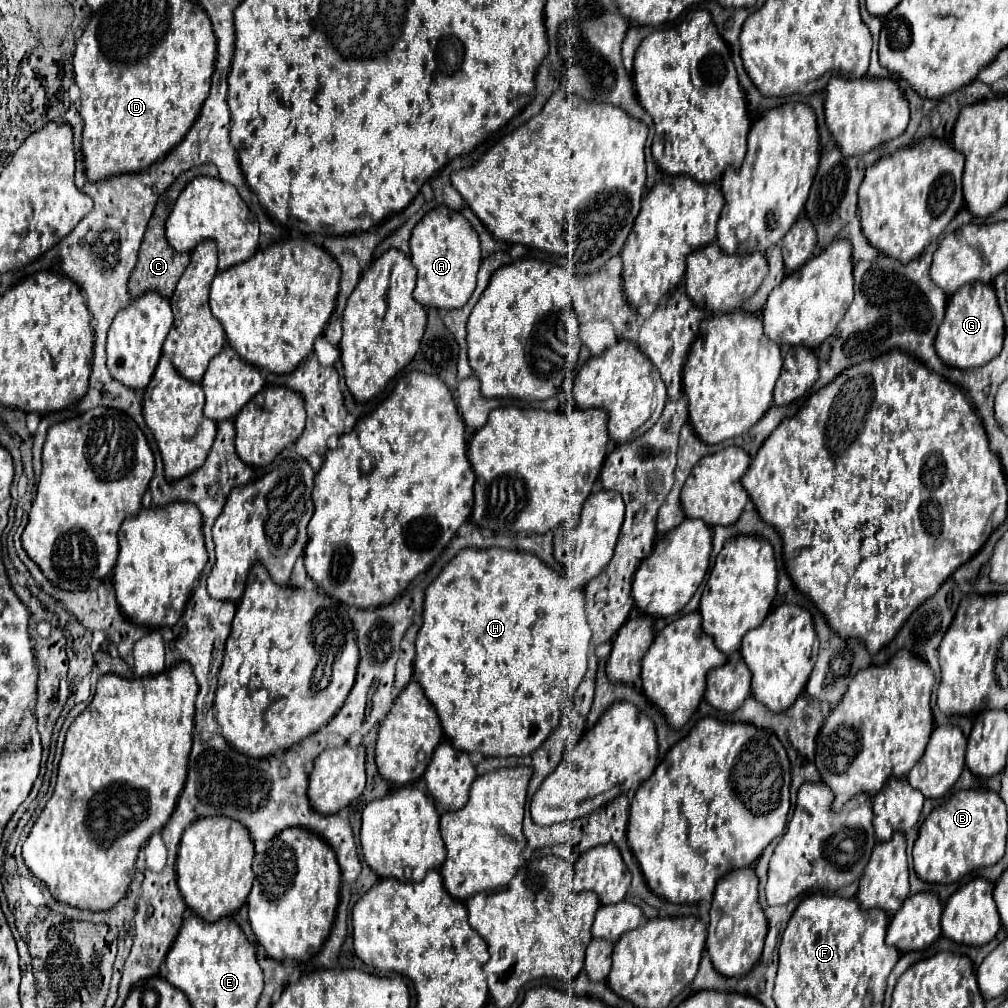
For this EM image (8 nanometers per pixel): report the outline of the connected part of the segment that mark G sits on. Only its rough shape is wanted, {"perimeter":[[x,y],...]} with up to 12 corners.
{"perimeter":[[974,282],[948,300],[934,346],[968,370],[996,358],[1004,318],[994,288]]}

